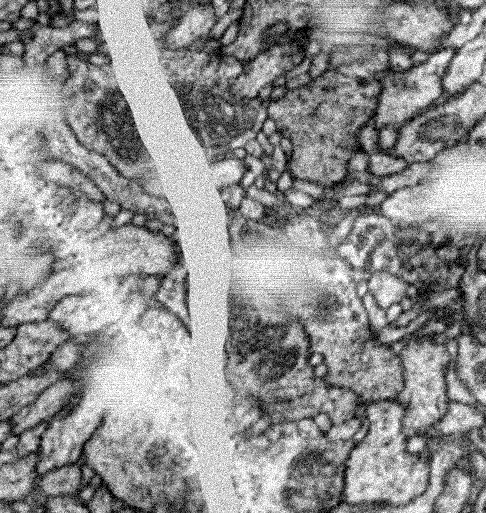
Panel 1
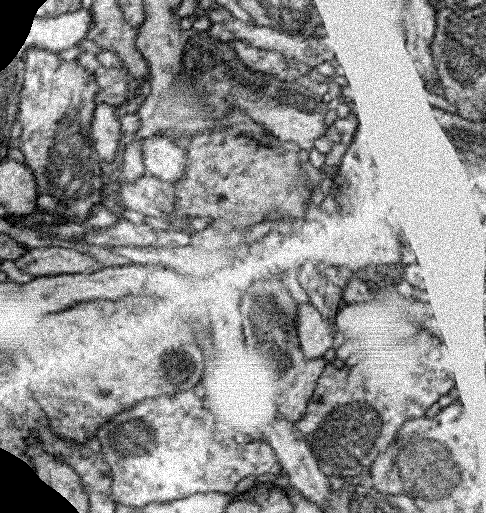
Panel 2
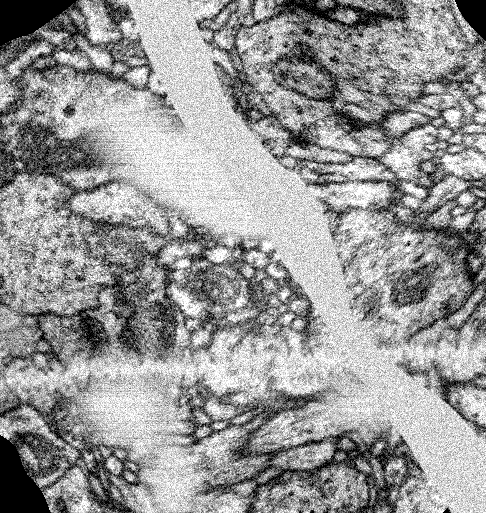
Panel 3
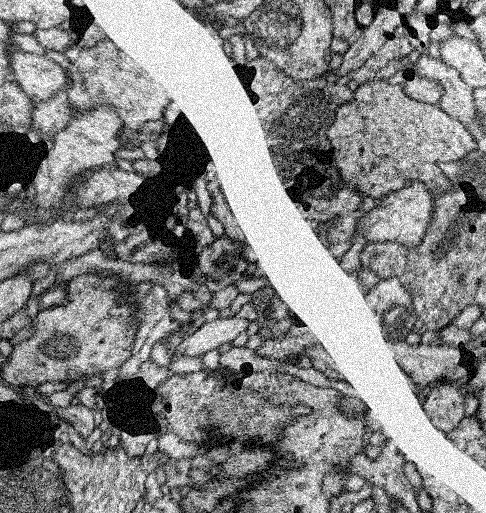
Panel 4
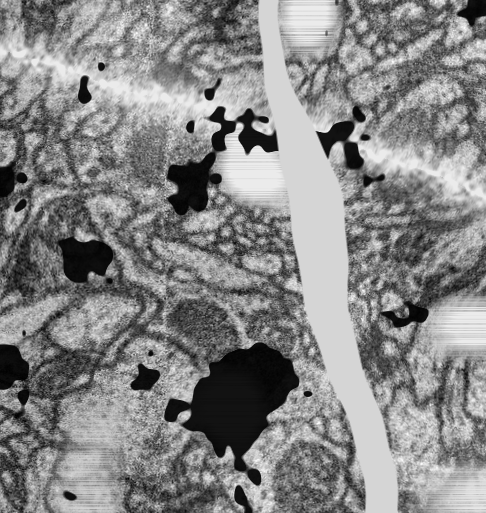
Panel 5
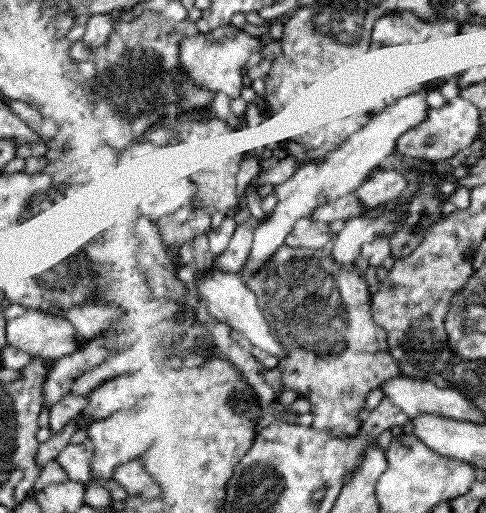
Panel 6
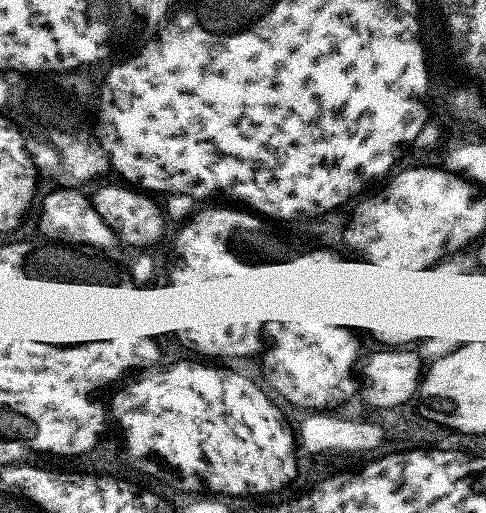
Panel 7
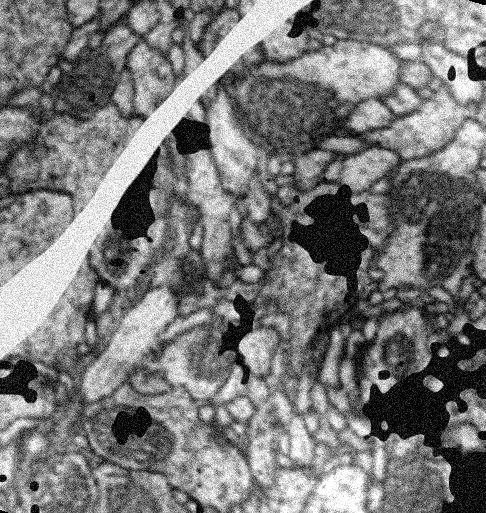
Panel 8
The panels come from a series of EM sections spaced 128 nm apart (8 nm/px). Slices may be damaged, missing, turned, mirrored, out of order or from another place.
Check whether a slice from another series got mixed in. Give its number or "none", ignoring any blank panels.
7

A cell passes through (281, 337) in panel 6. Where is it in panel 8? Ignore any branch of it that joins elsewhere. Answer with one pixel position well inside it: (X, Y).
(146, 384)

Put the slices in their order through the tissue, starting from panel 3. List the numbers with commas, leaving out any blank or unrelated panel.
3, 4, 5, 1, 6, 2, 8

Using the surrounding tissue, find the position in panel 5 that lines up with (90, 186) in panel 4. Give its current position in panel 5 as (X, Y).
(435, 271)

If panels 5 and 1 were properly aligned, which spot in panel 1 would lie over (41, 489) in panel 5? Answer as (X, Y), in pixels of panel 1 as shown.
(45, 505)

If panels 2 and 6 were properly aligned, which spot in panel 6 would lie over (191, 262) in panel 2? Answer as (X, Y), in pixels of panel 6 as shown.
(214, 275)

